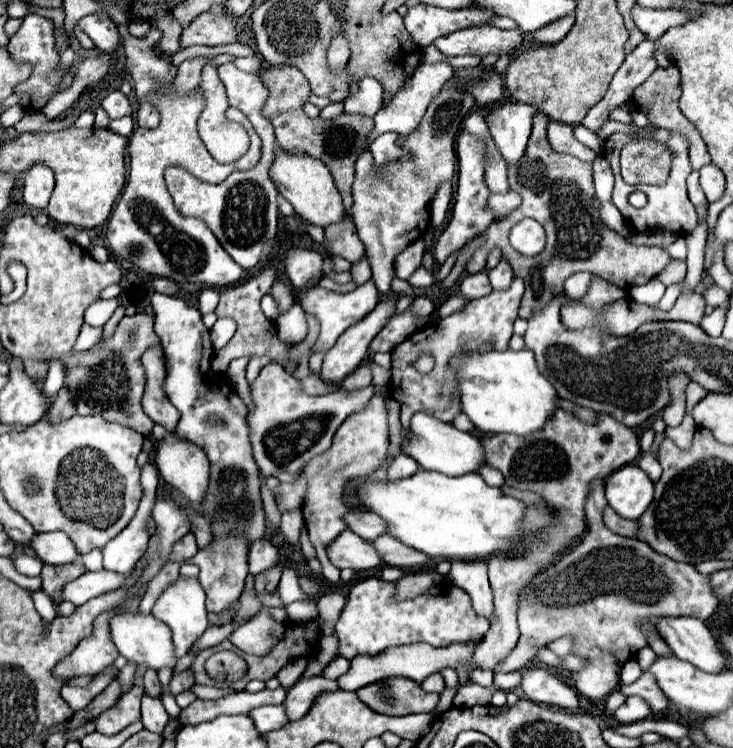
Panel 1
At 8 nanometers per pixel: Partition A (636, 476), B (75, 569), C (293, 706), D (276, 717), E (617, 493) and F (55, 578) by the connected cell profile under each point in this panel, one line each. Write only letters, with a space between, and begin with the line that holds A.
A E
B F
C
D

